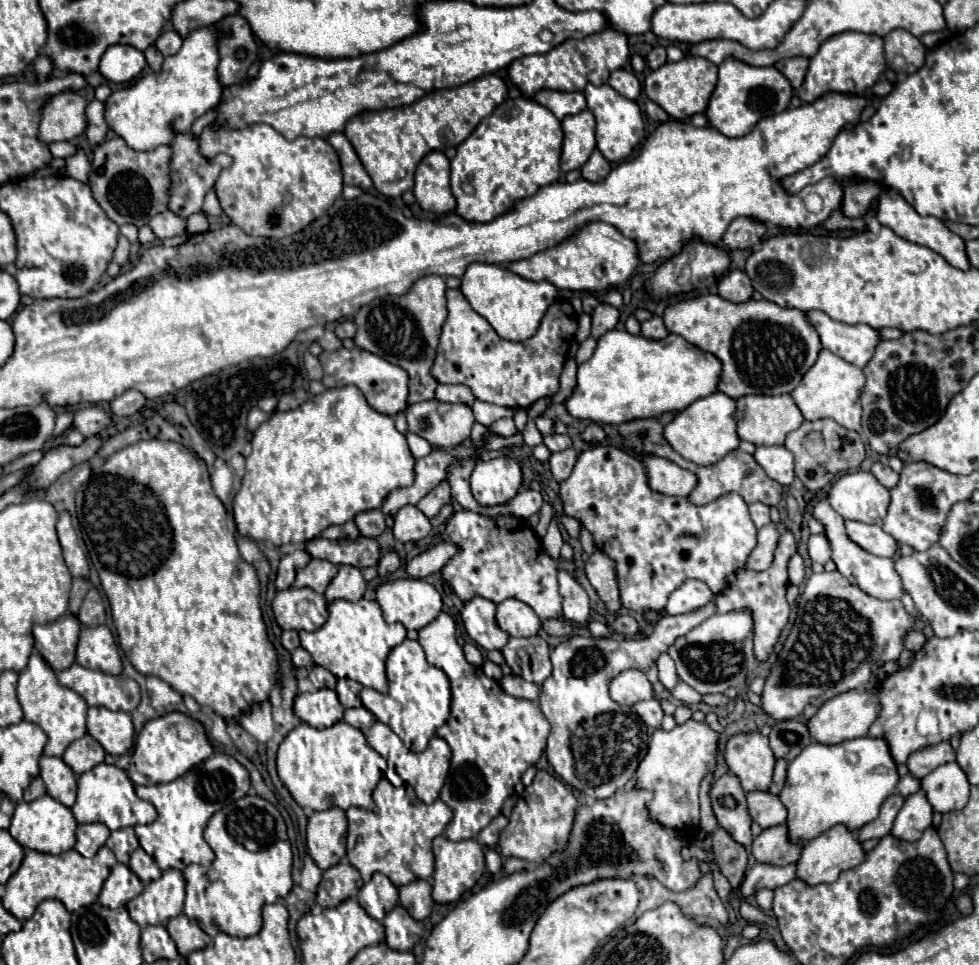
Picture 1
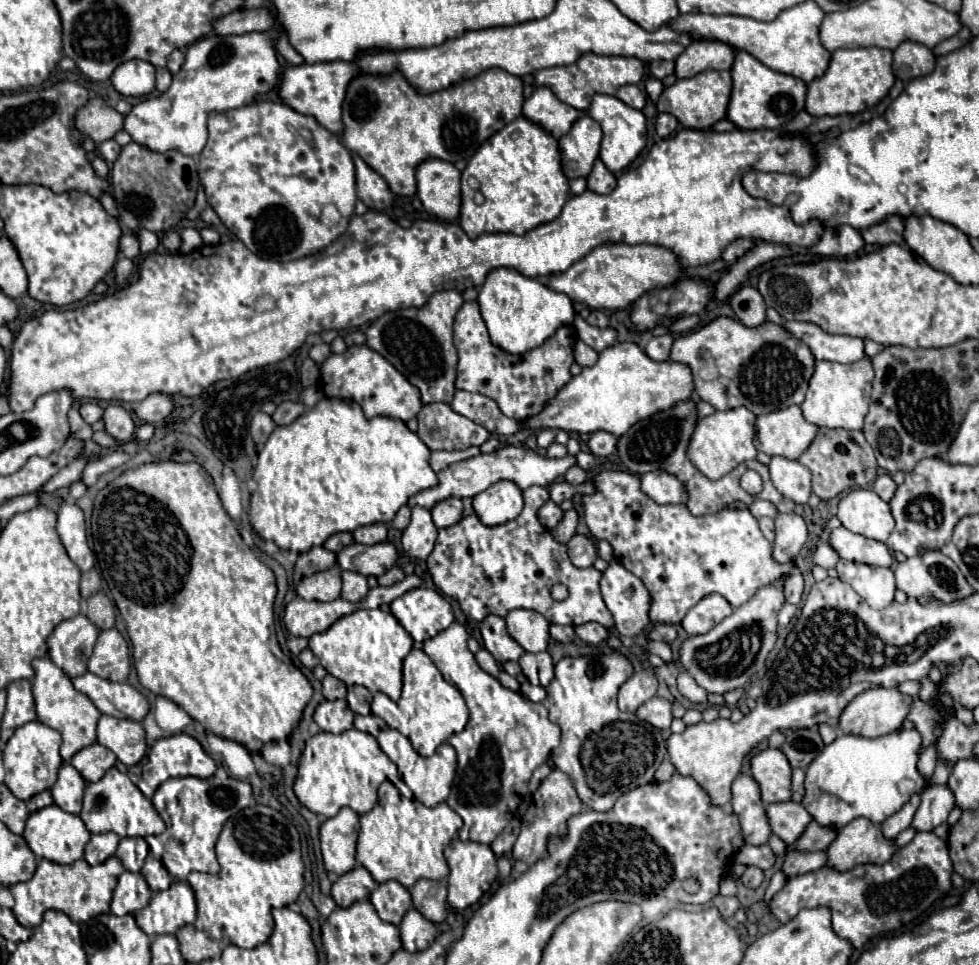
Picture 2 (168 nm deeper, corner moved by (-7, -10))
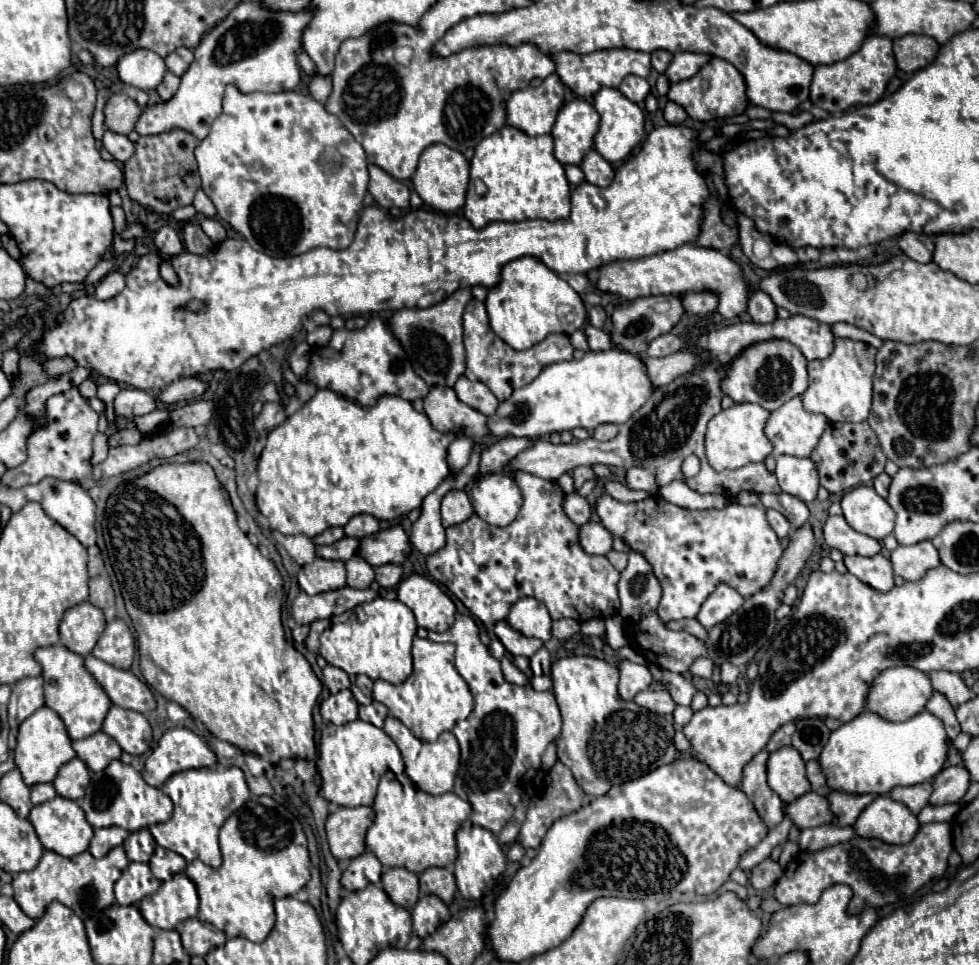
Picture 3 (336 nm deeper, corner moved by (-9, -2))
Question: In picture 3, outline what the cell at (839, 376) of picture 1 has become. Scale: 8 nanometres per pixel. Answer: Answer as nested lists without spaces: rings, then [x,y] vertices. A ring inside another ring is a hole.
[[[835,339],[833,353],[823,361],[809,361],[809,389],[801,395],[803,407],[811,413],[821,413],[829,421],[855,421],[861,423],[867,419],[871,409],[871,383],[875,371],[875,353],[877,349],[851,341]]]

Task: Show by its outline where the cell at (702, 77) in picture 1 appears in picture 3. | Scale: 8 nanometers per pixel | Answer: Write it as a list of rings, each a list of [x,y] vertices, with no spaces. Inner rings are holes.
[[[711,59],[691,79],[683,79],[683,81],[673,83],[669,87],[667,99],[681,105],[687,111],[687,115],[695,121],[713,121],[719,117],[735,117],[735,115],[741,115],[747,107],[743,75],[725,59]]]

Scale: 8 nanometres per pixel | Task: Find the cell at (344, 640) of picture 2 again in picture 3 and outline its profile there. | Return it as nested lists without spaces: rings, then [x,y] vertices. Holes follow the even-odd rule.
[[[377,597],[371,603],[357,605],[341,615],[333,615],[329,627],[321,635],[321,655],[333,667],[343,669],[351,679],[367,675],[373,681],[383,679],[393,685],[403,683],[411,671],[411,641],[417,633],[417,623],[409,607],[401,601]]]

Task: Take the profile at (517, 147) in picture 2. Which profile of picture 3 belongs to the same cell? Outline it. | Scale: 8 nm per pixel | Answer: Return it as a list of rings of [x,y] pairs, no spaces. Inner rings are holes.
[[[505,125],[475,147],[475,157],[471,159],[473,179],[481,179],[487,185],[485,197],[475,193],[473,183],[467,189],[463,213],[475,229],[485,227],[489,221],[555,221],[569,217],[569,181],[565,167],[553,155],[551,135],[529,137],[521,129]]]

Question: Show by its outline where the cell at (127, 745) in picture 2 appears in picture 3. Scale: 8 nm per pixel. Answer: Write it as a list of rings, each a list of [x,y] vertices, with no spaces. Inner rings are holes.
[[[111,705],[101,731],[113,737],[119,747],[131,755],[147,753],[153,741],[149,721],[141,713],[127,711],[117,705]]]

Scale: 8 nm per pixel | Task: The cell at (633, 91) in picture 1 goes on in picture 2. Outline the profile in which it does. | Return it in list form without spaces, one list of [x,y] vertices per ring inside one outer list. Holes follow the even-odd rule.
[[[623,85],[619,91],[617,91],[617,97],[623,101],[623,103],[627,103],[627,105],[631,105],[631,107],[635,107],[635,109],[643,109],[643,105],[646,105],[646,93],[641,91],[637,85]]]

